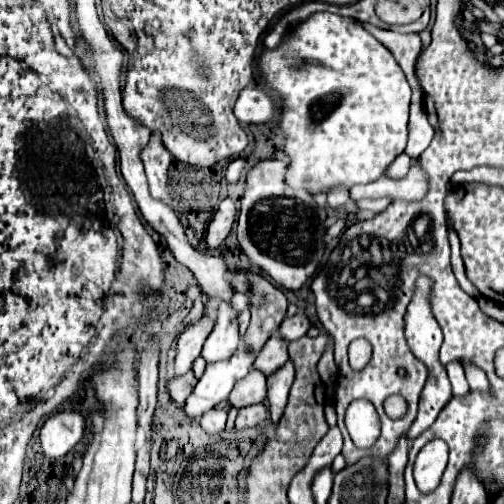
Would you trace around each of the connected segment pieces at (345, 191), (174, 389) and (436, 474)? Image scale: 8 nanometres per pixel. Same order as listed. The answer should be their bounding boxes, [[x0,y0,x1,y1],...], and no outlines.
[[327,188,349,208],[167,372,197,406],[413,439,447,494]]

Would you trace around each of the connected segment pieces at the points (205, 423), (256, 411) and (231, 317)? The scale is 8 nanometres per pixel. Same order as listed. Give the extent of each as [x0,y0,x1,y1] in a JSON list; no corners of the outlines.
[[201,406,227,434],[235,404,267,428],[203,300,239,362]]

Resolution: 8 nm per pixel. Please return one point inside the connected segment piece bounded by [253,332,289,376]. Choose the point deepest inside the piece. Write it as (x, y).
(274, 353)

